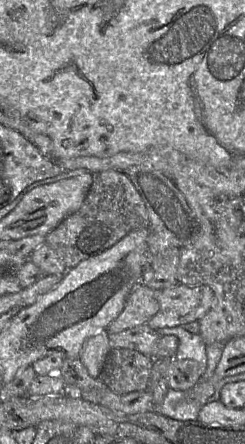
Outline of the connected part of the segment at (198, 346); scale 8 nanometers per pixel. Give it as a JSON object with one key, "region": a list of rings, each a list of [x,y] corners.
{"region":[[[182,326],[160,328],[158,334],[173,335],[179,340],[179,346],[174,356],[176,360],[191,359],[198,363],[203,374],[207,366],[206,344],[199,334],[189,333]]]}

